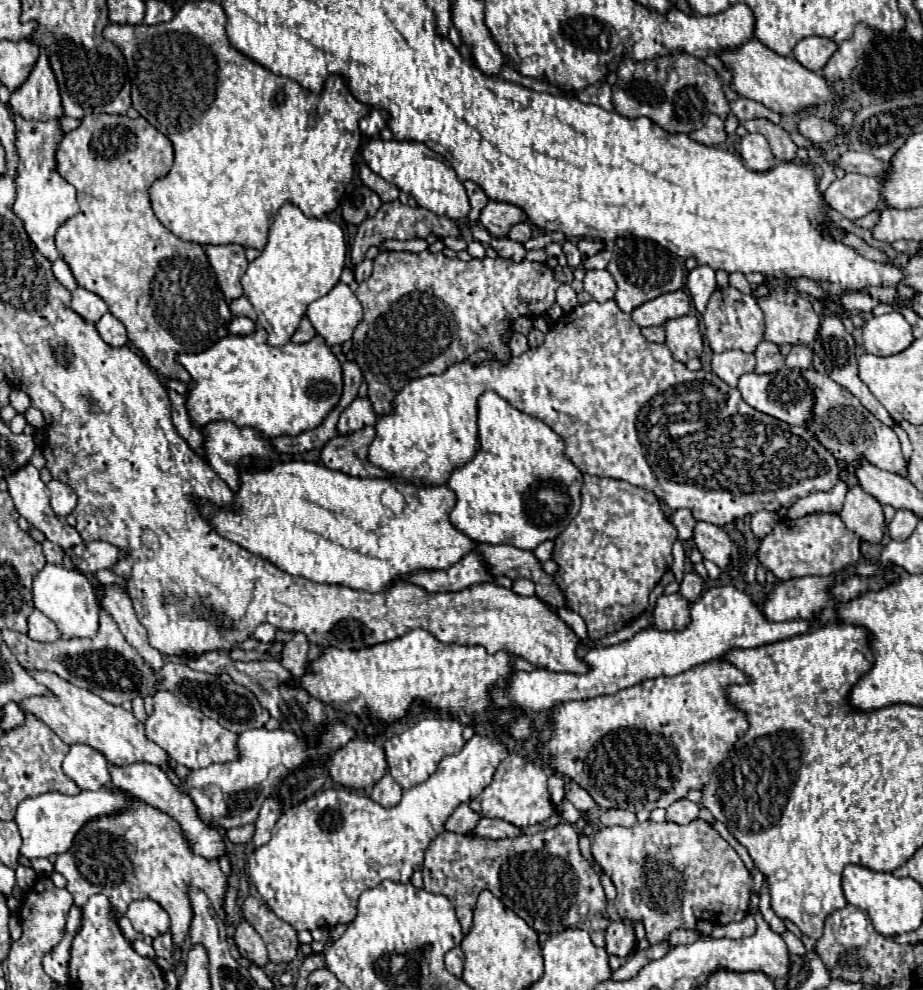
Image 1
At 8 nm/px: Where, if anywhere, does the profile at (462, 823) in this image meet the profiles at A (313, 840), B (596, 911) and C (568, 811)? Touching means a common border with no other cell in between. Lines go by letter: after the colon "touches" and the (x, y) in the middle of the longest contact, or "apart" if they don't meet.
A: touches (452, 813)
B: touches (458, 833)
C: apart

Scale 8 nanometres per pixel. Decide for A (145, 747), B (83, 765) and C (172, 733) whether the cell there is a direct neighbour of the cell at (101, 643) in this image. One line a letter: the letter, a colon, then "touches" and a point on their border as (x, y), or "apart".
A: touches (76, 685)
B: apart
C: touches (196, 709)

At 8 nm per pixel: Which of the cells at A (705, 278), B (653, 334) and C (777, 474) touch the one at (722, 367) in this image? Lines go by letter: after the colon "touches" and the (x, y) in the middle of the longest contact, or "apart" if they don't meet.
A: apart
B: apart
C: touches (722, 380)

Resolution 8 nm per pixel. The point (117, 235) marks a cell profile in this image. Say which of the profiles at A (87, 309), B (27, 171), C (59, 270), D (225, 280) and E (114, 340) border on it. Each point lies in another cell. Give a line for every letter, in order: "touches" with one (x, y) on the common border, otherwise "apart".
A: touches (96, 295)
B: touches (75, 196)
C: touches (70, 270)
D: touches (215, 275)
E: touches (122, 323)

